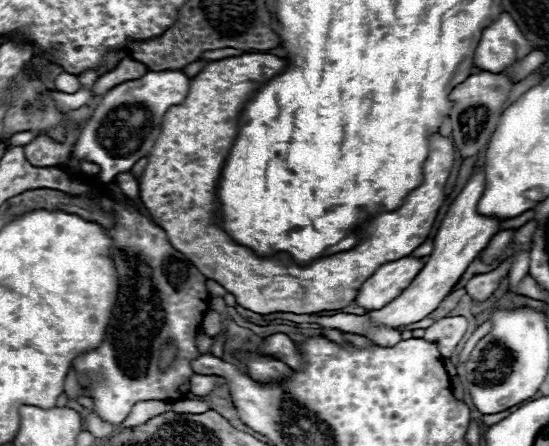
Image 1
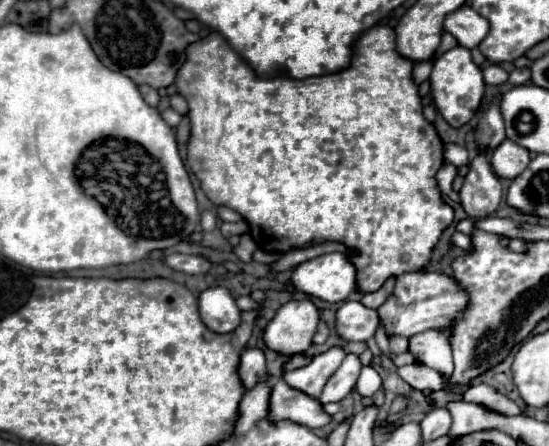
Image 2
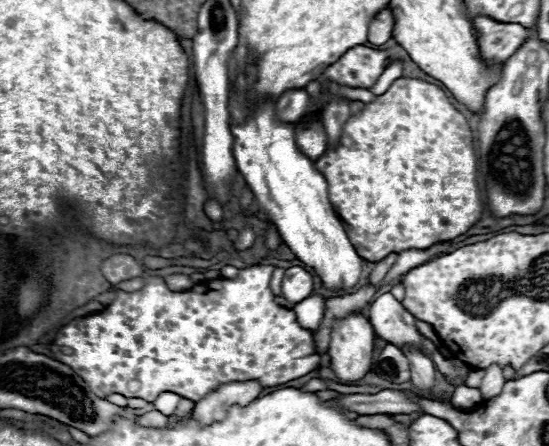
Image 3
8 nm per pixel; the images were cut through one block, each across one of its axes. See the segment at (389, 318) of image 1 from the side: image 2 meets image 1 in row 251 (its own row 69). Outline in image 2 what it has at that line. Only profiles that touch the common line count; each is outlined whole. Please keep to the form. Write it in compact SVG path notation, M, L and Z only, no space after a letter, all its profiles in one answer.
M456 46L448 52L444 52L436 62L434 62L434 68L432 68L432 74L430 74L430 82L432 82L432 96L434 96L434 102L438 102L438 112L444 116L444 120L454 126L454 128L460 128L464 124L468 124L474 114L476 114L476 108L480 106L482 98L484 98L484 74L482 74L482 68L474 64L472 60L472 54L468 48L464 46Z

